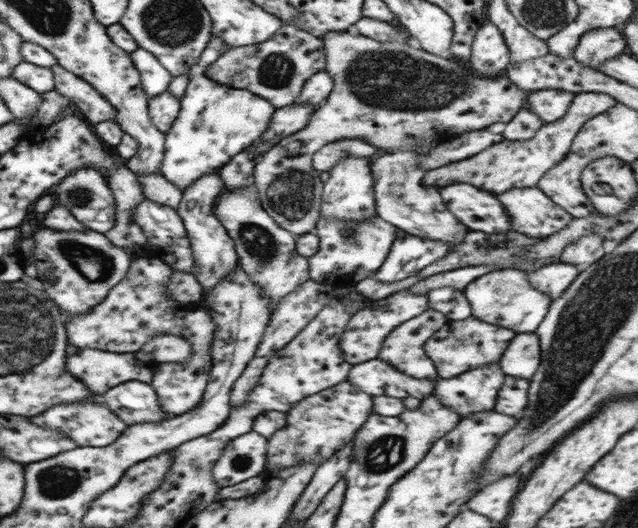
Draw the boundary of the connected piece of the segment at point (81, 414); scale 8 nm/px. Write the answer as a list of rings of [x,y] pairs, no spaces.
[[[79,400],[70,404],[59,404],[47,409],[47,413],[41,413],[37,417],[31,417],[35,425],[47,425],[47,429],[62,431],[70,437],[79,447],[105,447],[113,443],[125,429],[127,425],[115,417],[105,405],[101,407],[95,400]]]

